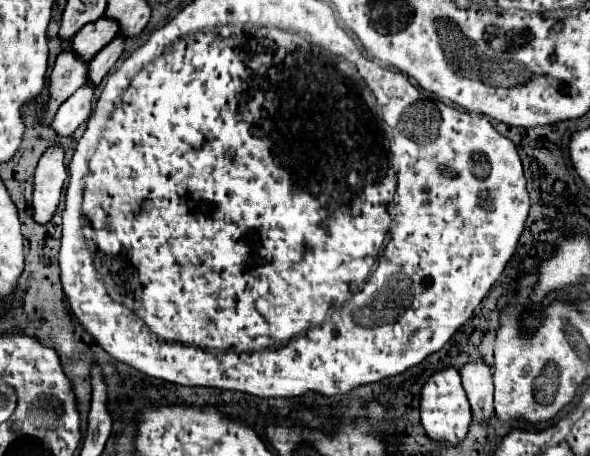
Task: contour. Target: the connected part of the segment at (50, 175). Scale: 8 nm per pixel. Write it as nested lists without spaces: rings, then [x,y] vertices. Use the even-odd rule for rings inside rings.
[[[49,145],[35,171],[35,191],[33,191],[33,217],[37,223],[47,223],[61,197],[63,183],[67,179],[65,169],[65,149],[61,145]]]

